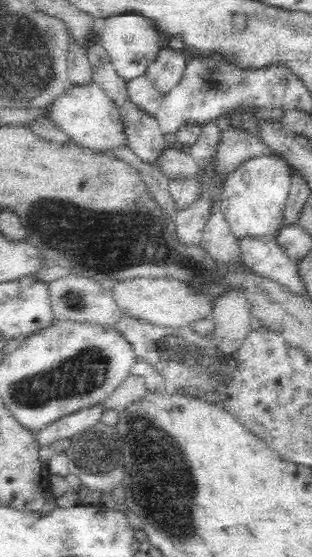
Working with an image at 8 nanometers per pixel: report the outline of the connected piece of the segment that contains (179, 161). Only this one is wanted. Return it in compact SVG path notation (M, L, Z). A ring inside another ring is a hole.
M164 147L156 154L153 163L160 167L162 174L168 179L184 176L195 176L197 163L190 154L176 147Z

